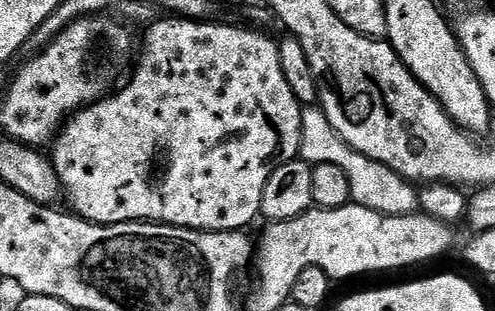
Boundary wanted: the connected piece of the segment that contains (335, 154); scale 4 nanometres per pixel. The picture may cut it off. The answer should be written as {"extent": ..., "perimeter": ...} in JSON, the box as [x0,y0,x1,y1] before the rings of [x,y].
{"extent":[299,106,419,216],"perimeter":[[[307,106],[303,108],[299,156],[312,166],[325,162],[333,162],[333,166],[341,166],[341,170],[345,170],[345,174],[349,178],[352,201],[369,210],[384,212],[387,216],[409,216],[418,209],[419,194],[416,185],[412,181],[406,180],[401,174],[394,172],[389,166],[353,150],[335,133],[331,123],[327,121],[322,107]]]}

